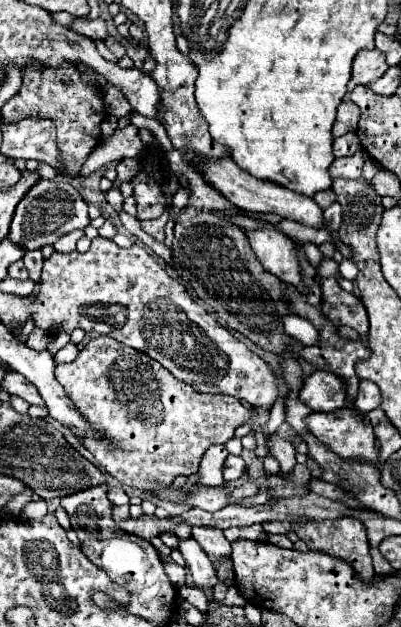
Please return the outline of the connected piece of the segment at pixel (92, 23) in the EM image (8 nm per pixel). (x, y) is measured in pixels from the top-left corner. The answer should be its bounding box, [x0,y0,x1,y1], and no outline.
[71,18,107,40]

